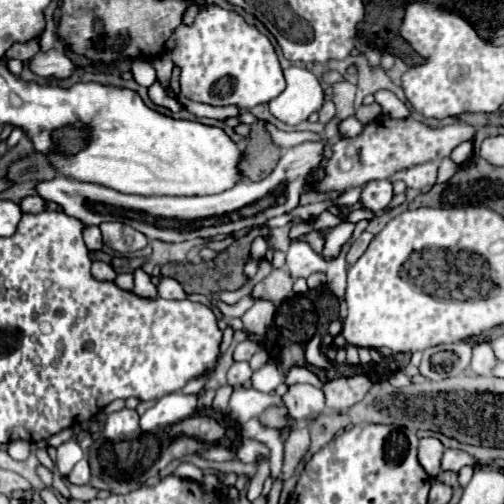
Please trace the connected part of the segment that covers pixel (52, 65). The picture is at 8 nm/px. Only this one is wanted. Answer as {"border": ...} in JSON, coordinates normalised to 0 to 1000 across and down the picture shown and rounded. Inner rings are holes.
{"border":[[[99,97],[71,105],[60,121],[60,137],[91,157],[135,157],[151,141],[151,129],[127,109],[123,97]]]}

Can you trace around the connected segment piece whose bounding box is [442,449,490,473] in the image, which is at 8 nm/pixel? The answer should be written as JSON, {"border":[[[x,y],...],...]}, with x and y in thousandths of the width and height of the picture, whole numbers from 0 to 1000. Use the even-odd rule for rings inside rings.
{"border":[[[885,891],[881,895],[881,903],[877,903],[877,935],[901,935],[901,938],[909,938],[925,923],[933,923],[940,931],[972,931],[972,927],[956,923],[948,911],[940,911],[925,895],[909,895],[909,891]]]}

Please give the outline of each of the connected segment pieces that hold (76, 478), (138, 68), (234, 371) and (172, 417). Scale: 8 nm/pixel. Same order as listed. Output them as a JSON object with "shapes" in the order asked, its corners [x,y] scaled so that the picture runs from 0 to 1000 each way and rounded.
{"shapes":[[[[171,911],[155,915],[147,923],[147,931],[139,935],[139,942],[135,942],[135,954],[143,962],[175,962],[179,950],[183,950],[183,942],[179,942],[179,927],[175,927],[175,915]]],[[[262,121],[258,141],[262,141],[266,161],[274,169],[298,173],[310,161],[310,137],[306,137],[306,129],[298,121]]],[[[476,716],[476,720],[464,720],[456,732],[452,732],[452,764],[468,768],[468,764],[488,764],[500,748],[500,732],[488,716]]],[[[369,780],[325,784],[306,808],[298,808],[278,827],[278,847],[286,855],[302,855],[310,847],[345,843],[389,819],[389,792],[393,792],[389,784],[369,784]]]]}

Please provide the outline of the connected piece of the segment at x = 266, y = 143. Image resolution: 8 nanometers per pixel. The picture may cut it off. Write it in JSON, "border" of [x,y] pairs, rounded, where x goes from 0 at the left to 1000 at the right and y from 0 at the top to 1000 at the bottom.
{"border":[[[508,240],[496,248],[492,268],[492,292],[484,296],[484,323],[476,323],[476,339],[484,339],[488,359],[524,355],[524,347],[536,347],[548,331],[556,312],[556,300],[536,284],[524,240]]]}

